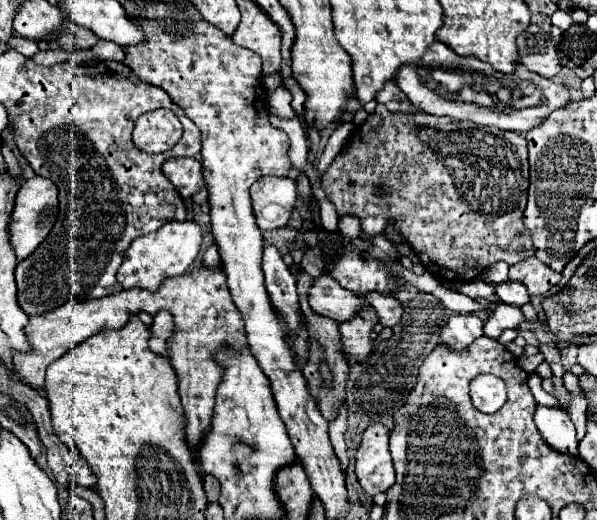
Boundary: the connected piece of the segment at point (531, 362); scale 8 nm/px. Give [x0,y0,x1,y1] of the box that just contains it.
[517,351,545,373]

